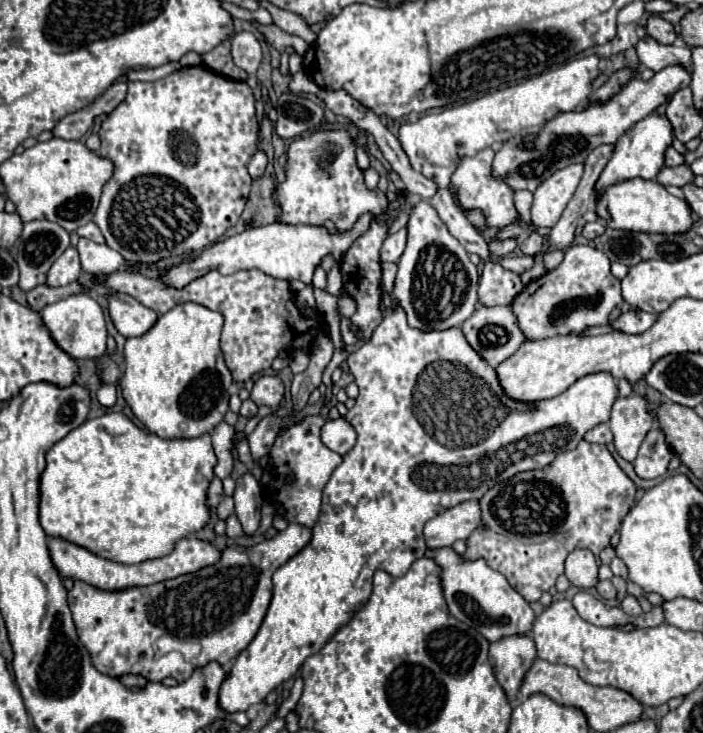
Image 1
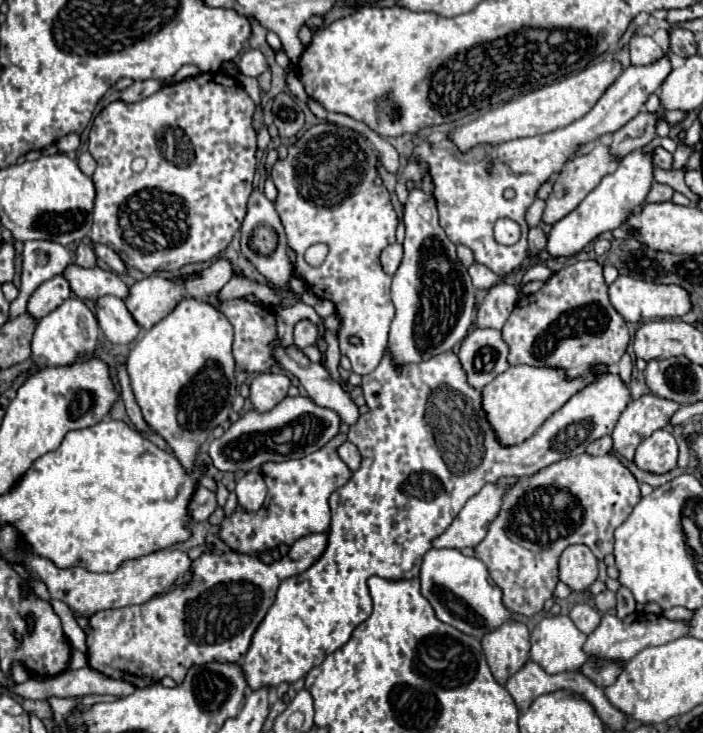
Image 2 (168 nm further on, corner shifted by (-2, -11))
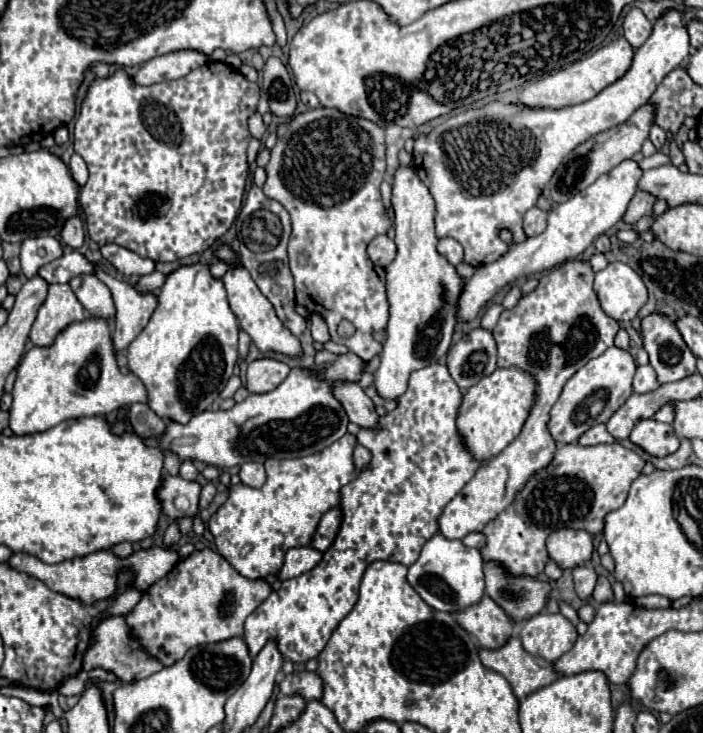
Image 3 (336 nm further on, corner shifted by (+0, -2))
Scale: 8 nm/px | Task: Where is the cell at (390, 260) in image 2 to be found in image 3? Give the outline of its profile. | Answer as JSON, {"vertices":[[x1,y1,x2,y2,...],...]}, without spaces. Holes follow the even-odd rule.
{"vertices":[[378,235,368,245,368,257,378,267,388,267,396,257,396,243,388,235]]}

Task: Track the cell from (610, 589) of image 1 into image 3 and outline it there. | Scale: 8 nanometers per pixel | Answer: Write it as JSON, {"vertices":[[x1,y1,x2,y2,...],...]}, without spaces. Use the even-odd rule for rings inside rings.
{"vertices":[[598,577,598,583,596,583,596,589,594,589,594,595,592,595,598,603,606,603,606,601,612,601,614,599,614,593,612,593,612,587,610,587,610,581,606,577]]}

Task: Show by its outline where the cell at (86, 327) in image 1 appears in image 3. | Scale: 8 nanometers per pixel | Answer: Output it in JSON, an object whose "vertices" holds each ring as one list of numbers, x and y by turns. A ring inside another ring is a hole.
{"vertices":[[50,285,48,297,38,311,30,331,30,341,36,347,50,347,58,333,76,321,84,321,86,311,68,285]]}

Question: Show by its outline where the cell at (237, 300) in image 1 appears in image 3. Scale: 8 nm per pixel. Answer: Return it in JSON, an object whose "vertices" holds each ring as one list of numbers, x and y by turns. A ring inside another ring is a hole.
{"vertices":[[78,251,62,255,38,271,38,275,44,277,48,283,70,283,72,277,84,273,96,273,96,267]]}

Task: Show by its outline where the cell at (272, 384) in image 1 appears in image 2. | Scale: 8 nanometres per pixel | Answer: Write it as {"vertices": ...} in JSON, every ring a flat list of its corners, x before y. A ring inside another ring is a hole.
{"vertices":[[262,372,250,384,250,400,258,412,272,410,290,388,290,380,284,374]]}

